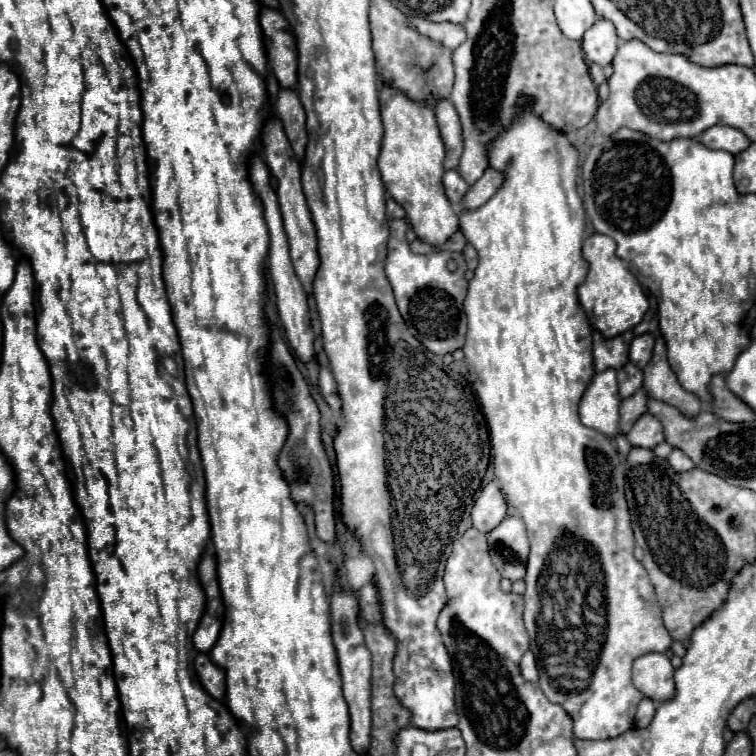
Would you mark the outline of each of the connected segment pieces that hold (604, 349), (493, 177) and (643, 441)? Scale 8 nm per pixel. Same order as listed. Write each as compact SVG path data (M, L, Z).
M599 332L593 336L593 356L595 356L595 372L603 372L605 368L623 368L629 362L629 344L633 340L633 332L619 334L615 338L603 338Z
M489 168L473 186L469 186L469 192L465 194L465 200L463 200L465 210L473 210L485 204L501 184L503 184L503 174Z
M645 414L641 416L631 432L627 434L627 440L631 442L631 446L641 446L641 448L655 448L657 444L663 442L663 428L661 428L661 422L651 416L651 414Z

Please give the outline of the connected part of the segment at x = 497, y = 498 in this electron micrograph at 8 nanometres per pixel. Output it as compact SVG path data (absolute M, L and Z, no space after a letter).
M489 482L483 490L481 496L477 498L473 510L471 510L471 520L473 526L479 532L491 532L497 524L501 524L501 520L507 516L507 504L505 504L505 496L499 488L497 482Z

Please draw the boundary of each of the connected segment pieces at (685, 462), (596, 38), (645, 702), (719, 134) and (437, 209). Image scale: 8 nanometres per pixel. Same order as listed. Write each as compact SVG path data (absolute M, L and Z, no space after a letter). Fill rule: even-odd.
M673 450L671 452L671 456L667 458L667 462L671 464L671 468L675 470L675 472L687 472L687 470L691 470L695 464L689 460L689 456L685 456L685 452L681 452L681 450Z
M597 20L583 36L581 40L585 60L589 64L601 64L607 66L611 64L615 52L617 52L617 34L615 26L609 20Z
M643 698L641 704L639 704L639 708L637 708L637 726L639 728L649 726L649 722L655 716L655 710L657 710L657 704L653 700L649 700L649 698Z
M713 126L701 134L701 142L713 150L727 150L731 154L743 152L749 148L751 140L731 126Z
M381 84L381 118L385 126L385 138L381 144L379 170L383 184L393 200L397 200L409 218L417 238L425 244L439 248L459 230L459 216L453 210L451 202L445 196L441 178L443 178L443 158L445 146L439 136L435 112L421 102L409 100L399 90Z

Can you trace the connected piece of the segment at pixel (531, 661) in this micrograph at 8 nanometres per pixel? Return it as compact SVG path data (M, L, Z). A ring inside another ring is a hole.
M527 650L521 658L521 674L529 682L537 682L537 664L535 664L535 656L531 650Z

